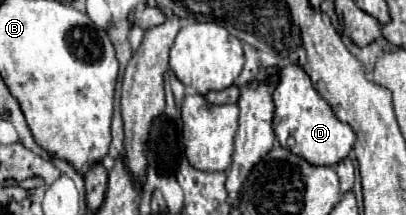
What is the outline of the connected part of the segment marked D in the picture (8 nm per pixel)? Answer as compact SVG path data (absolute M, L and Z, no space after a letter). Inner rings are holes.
M289 64L279 72L279 82L273 88L273 102L275 102L273 130L283 148L289 148L287 140L293 138L295 146L289 150L305 158L313 166L335 166L339 160L349 156L355 142L355 134L351 126L337 120L335 112L315 92L309 76L301 66Z

